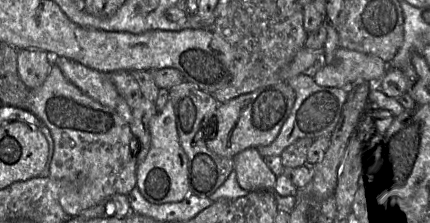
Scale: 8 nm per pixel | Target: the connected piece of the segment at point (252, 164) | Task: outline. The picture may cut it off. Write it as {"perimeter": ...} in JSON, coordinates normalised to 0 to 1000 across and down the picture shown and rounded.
{"perimeter":[[[577,664],[542,709],[553,825],[577,861],[633,857],[642,789],[621,749],[598,664]]]}

